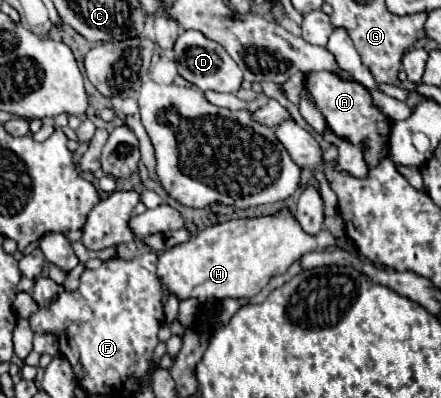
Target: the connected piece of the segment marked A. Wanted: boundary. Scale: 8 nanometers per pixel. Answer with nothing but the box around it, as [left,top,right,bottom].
[306,72,390,166]

